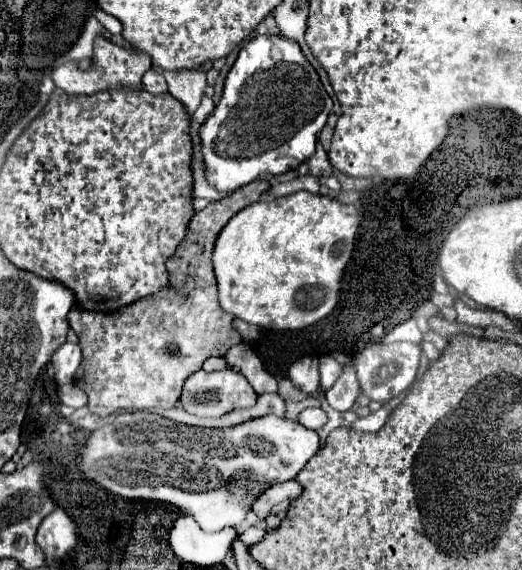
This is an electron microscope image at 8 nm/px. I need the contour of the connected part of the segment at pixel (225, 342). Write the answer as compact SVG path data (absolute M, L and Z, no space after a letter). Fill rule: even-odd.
M253 181L193 215L185 241L167 261L171 273L169 289L113 313L83 311L77 305L69 311L69 325L77 333L83 351L75 385L87 393L91 413L107 417L123 409L171 409L179 401L185 379L199 371L205 359L223 357L233 345L241 343L239 333L231 327L233 315L225 313L217 301L211 253L223 225L237 211L259 201L267 189L267 181ZM159 297L167 301L151 309L149 303Z

